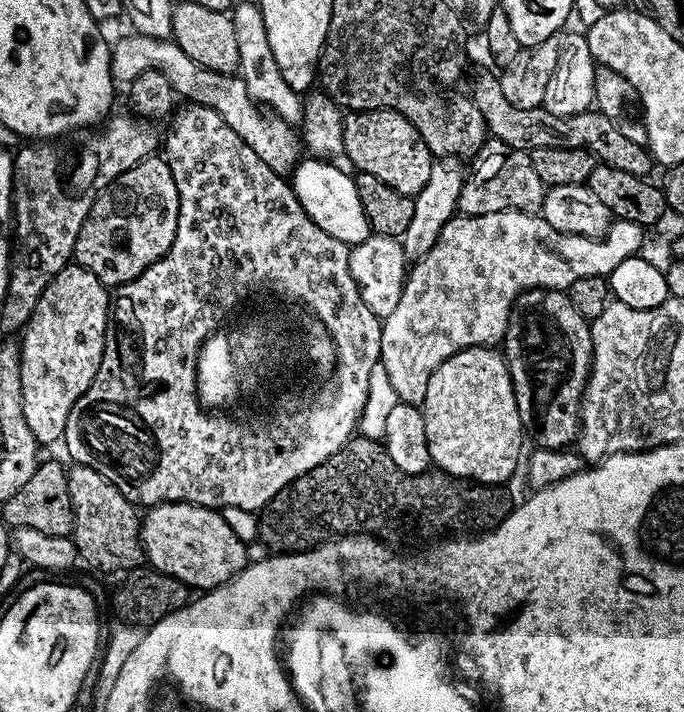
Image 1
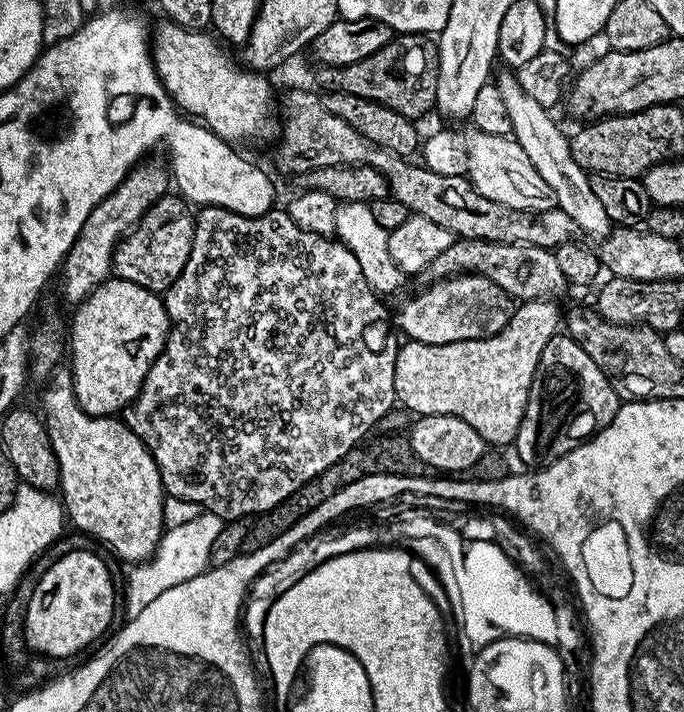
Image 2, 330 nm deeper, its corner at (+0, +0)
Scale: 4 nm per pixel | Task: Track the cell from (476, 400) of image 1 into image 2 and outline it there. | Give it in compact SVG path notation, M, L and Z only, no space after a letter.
M552 298L517 303L504 329L481 340L463 340L445 344L423 344L417 340L408 340L404 344L401 343L394 366L394 390L397 401L417 417L453 416L462 418L462 422L470 422L470 426L474 426L474 430L482 434L485 445L511 445L516 439L524 417L528 391L538 362L542 358L542 350L546 350L546 342L557 336L562 328L562 308L560 312L556 303L557 301Z

